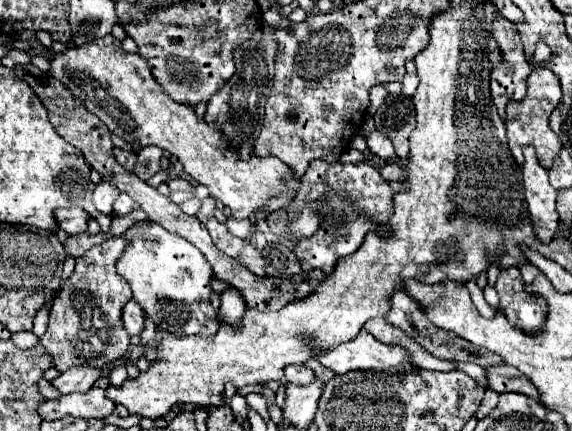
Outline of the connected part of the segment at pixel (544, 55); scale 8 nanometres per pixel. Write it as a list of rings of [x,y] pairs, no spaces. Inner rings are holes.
[[[540,42],[540,44],[536,44],[536,52],[532,54],[532,62],[542,64],[542,62],[550,60],[550,56],[552,56],[552,50],[544,42]]]

